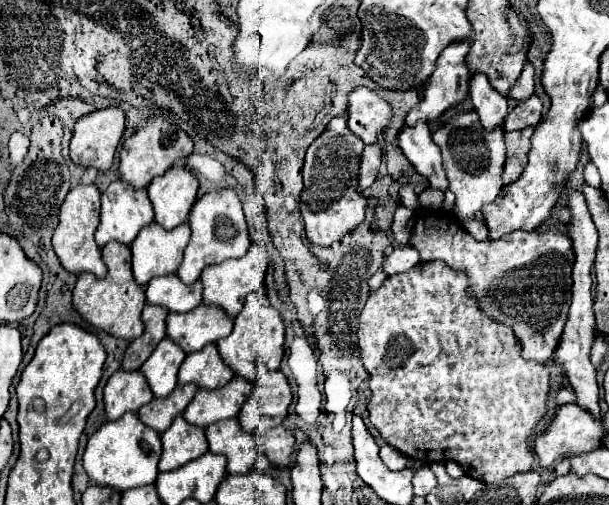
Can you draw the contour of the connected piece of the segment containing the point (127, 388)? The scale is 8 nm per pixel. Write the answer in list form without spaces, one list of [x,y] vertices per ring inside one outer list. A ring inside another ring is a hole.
[[[118,370],[104,388],[106,420],[116,420],[126,412],[138,412],[152,400],[152,392],[140,372]]]

